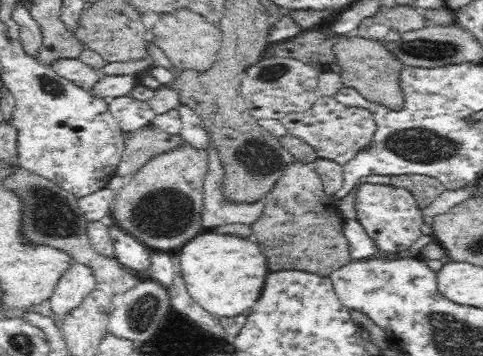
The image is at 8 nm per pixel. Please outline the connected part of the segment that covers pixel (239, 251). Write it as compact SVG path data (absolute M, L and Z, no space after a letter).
M203 230L204 234L194 236L188 244L177 251L181 275L189 295L202 308L215 316L238 316L251 310L260 296L268 274L266 258L252 238L235 234L214 233Z

